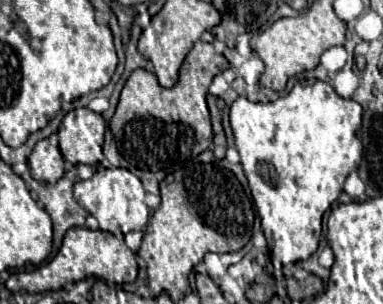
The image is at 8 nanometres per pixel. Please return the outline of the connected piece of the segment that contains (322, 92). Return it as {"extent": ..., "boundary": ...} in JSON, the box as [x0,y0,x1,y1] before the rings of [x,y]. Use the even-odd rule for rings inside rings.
{"extent":[229,78,363,270],"boundary":[[[307,78],[307,80],[299,80],[287,96],[281,96],[275,102],[255,104],[249,102],[247,98],[237,98],[231,104],[229,120],[235,134],[237,150],[241,154],[243,170],[251,186],[251,194],[255,188],[259,188],[257,194],[263,198],[263,202],[255,202],[255,206],[261,216],[261,226],[267,238],[273,267],[278,270],[286,264],[309,258],[319,246],[321,218],[325,210],[339,198],[339,194],[343,192],[345,178],[361,162],[363,146],[361,140],[357,138],[357,128],[361,128],[361,106],[355,100],[341,98],[331,84],[317,78]],[[261,162],[267,162],[275,168],[275,170],[269,168],[265,172],[267,180],[261,178],[259,172]]]}

